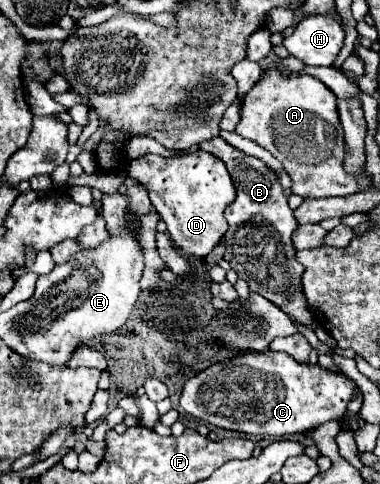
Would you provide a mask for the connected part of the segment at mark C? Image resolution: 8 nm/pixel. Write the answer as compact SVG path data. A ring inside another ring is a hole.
M252 352L246 356L234 356L228 362L218 362L206 368L204 372L196 374L194 378L190 378L182 388L180 408L222 430L282 438L290 434L304 434L330 420L342 420L348 402L356 398L358 392L360 388L356 386L356 382L340 372L326 370L318 364L302 364L292 356L288 356L286 352L262 352L262 354Z

